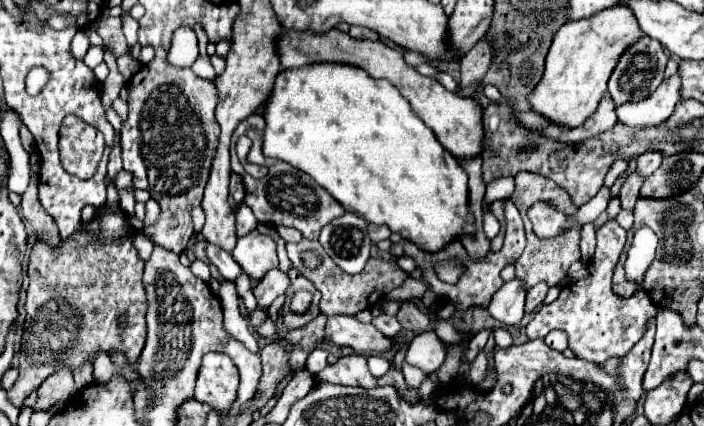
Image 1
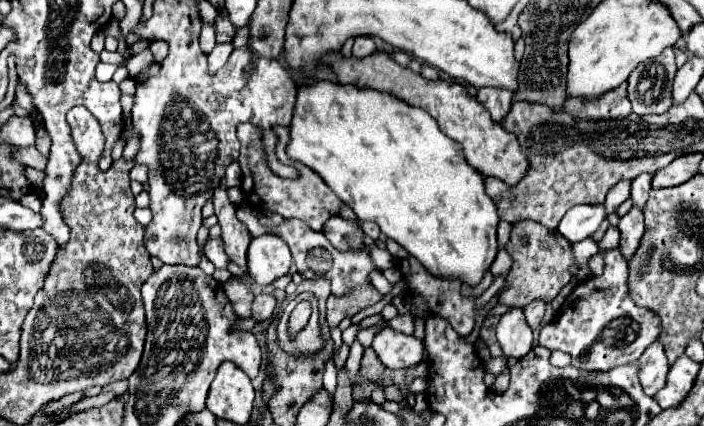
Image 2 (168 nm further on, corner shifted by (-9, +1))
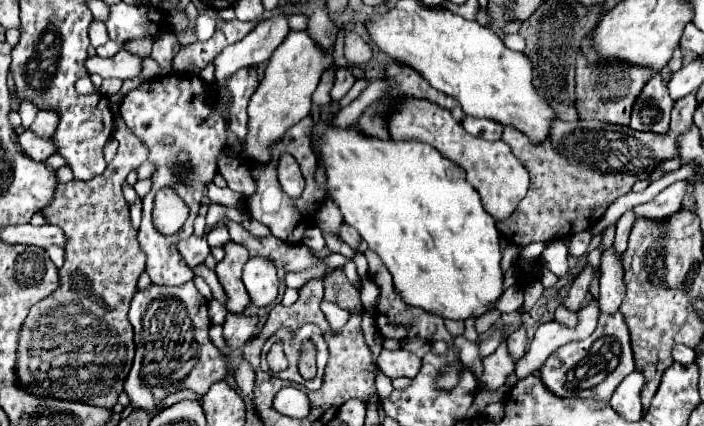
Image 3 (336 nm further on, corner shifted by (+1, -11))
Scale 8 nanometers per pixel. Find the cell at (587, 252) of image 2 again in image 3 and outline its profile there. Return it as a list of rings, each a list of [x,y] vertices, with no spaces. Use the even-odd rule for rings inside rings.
[[[562,242],[548,244],[540,258],[544,260],[544,266],[550,272],[554,272],[558,278],[566,278],[566,274],[570,272],[570,266],[568,266],[568,248]]]

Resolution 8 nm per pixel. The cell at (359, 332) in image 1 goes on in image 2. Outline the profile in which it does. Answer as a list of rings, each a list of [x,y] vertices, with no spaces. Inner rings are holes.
[[[384,328],[380,334],[376,334],[372,348],[376,350],[384,366],[392,370],[416,366],[418,362],[422,362],[422,356],[424,356],[422,340],[414,336],[406,336],[392,328]]]

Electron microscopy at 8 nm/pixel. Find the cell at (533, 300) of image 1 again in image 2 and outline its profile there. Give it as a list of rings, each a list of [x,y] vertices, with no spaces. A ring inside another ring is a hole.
[[[534,300],[534,302],[530,302],[530,304],[522,310],[524,316],[526,316],[526,322],[528,322],[528,326],[530,326],[532,330],[536,330],[536,328],[540,326],[542,316],[544,316],[544,310],[546,310],[546,302],[544,302],[544,300]]]

